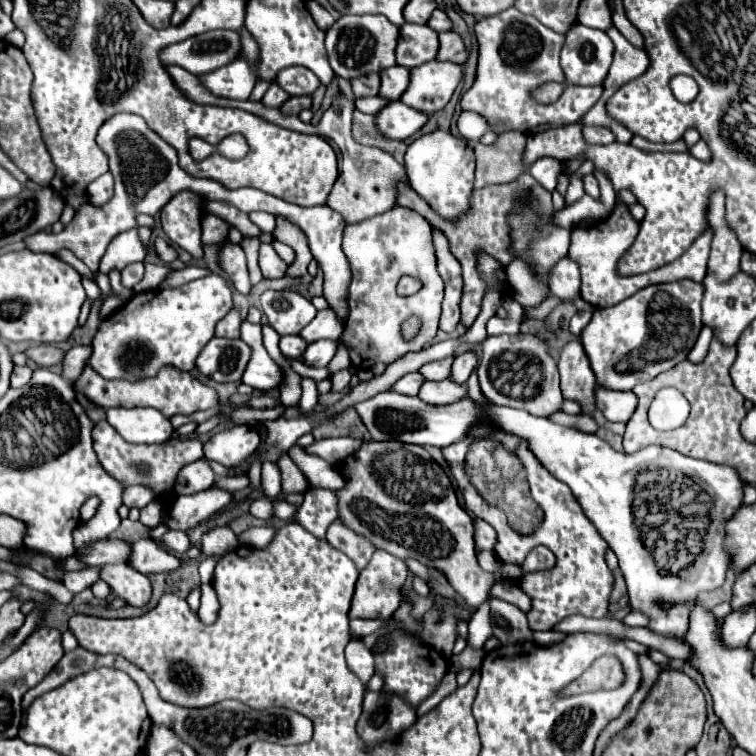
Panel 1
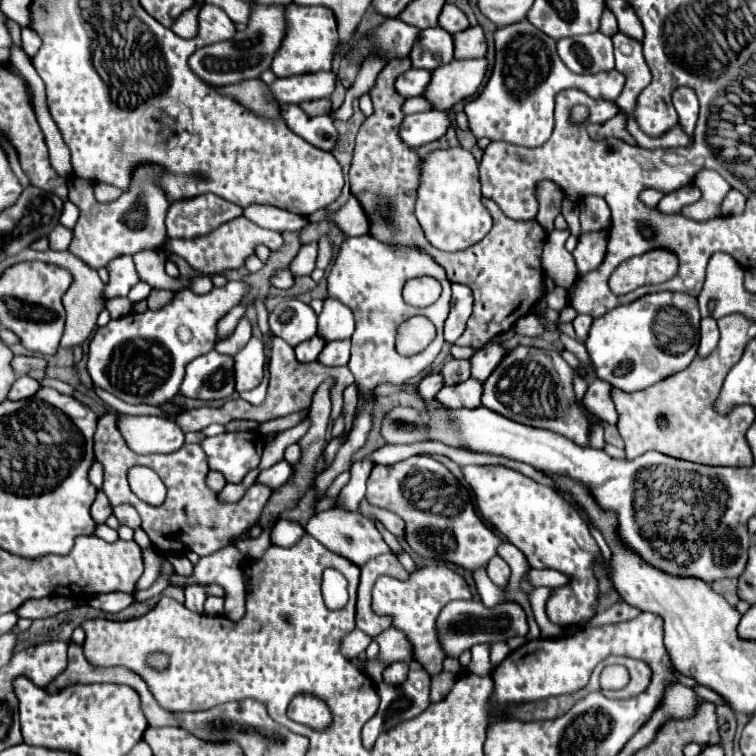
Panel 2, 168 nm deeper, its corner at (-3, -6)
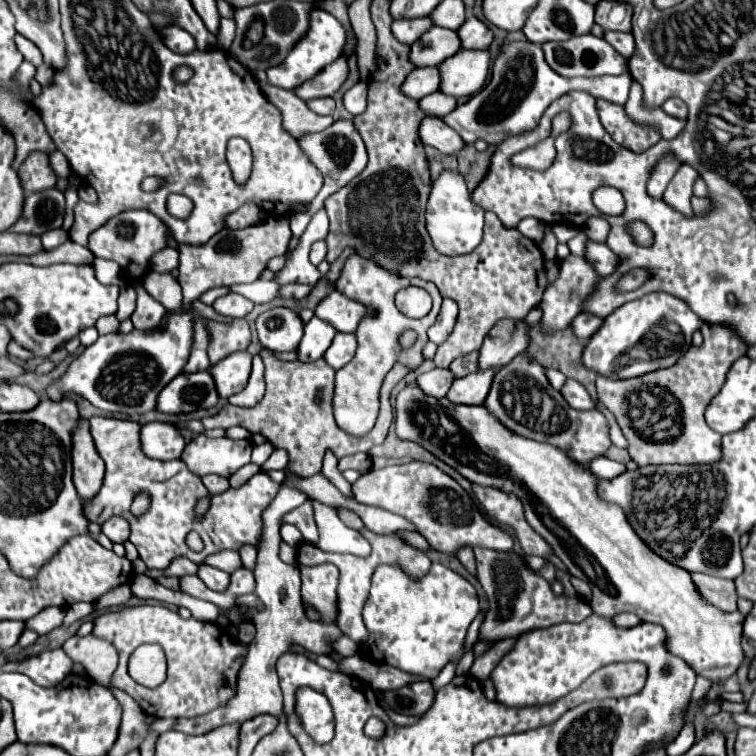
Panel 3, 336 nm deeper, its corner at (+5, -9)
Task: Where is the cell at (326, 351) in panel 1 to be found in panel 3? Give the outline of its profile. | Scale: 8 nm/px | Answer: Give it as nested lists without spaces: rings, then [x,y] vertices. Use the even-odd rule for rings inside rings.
[[[337,334],[333,338],[333,344],[327,348],[323,360],[333,368],[333,370],[339,370],[343,368],[355,354],[355,334]]]

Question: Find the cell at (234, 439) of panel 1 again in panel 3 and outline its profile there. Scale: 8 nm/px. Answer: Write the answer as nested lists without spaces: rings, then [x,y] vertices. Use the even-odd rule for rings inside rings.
[[[197,434],[183,450],[181,460],[189,464],[189,470],[197,476],[217,474],[229,478],[241,466],[251,462],[251,440],[231,440],[231,438],[207,438]]]

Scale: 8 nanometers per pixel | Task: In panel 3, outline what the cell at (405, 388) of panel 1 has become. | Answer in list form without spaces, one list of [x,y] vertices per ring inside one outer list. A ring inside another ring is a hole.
[[[435,368],[431,372],[425,372],[417,378],[417,386],[423,390],[423,394],[433,396],[433,398],[443,398],[453,384],[453,374],[443,368]]]

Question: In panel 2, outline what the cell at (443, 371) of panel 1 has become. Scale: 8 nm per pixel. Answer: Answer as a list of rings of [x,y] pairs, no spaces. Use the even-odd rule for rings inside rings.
[[[451,359],[443,365],[441,375],[445,379],[445,385],[457,385],[471,377],[471,363],[469,359]]]

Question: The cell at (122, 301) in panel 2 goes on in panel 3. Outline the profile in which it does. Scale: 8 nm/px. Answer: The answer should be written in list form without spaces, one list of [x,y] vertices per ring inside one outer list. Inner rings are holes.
[[[115,314],[109,316],[101,316],[95,324],[95,328],[99,330],[99,334],[109,334],[109,332],[117,332],[119,330],[119,320]]]

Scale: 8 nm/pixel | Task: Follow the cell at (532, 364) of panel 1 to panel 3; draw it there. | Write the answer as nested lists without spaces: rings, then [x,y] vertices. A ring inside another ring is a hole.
[[[525,354],[515,356],[507,366],[495,372],[491,390],[483,406],[495,420],[499,420],[511,432],[529,440],[547,442],[563,450],[579,464],[589,464],[595,456],[601,456],[611,446],[605,416],[599,410],[573,410],[565,402],[561,392],[549,384],[545,366]]]

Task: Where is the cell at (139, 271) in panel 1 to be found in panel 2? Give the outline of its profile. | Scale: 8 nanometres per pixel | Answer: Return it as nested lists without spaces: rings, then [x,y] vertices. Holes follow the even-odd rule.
[[[139,281],[131,291],[129,291],[129,301],[131,303],[139,303],[139,301],[143,301],[143,299],[147,299],[149,297],[149,291],[151,291],[151,287],[147,285],[147,283],[143,283],[143,281]]]

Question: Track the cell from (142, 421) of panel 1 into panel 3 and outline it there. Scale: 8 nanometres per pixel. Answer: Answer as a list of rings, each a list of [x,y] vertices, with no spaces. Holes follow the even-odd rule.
[[[147,422],[139,432],[141,450],[145,456],[155,460],[175,460],[185,448],[185,440],[179,428],[167,422]]]

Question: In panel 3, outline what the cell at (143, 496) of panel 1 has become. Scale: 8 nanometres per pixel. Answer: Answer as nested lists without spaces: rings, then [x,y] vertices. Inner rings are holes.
[[[111,516],[101,528],[111,542],[125,542],[129,538],[129,522],[121,516]]]

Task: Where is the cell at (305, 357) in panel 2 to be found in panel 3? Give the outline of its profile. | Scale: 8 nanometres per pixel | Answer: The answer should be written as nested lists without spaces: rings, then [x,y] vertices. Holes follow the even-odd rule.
[[[313,316],[305,324],[305,334],[297,348],[297,360],[301,360],[301,362],[319,360],[325,354],[325,350],[331,346],[335,334],[337,332],[327,322],[321,322],[317,316]]]

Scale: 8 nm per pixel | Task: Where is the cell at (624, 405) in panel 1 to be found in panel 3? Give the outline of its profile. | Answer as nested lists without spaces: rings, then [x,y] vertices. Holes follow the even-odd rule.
[[[567,380],[565,386],[561,388],[561,394],[571,408],[577,408],[577,410],[593,410],[595,408],[595,402],[591,400],[585,386],[575,380]]]

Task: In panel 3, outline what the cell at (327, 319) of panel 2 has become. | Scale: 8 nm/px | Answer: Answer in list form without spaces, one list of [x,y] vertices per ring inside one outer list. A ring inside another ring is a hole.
[[[337,290],[325,296],[315,308],[317,318],[329,322],[337,332],[347,332],[347,334],[355,332],[359,318],[363,318],[365,314],[369,314],[367,308],[359,306],[359,302],[349,300]]]

